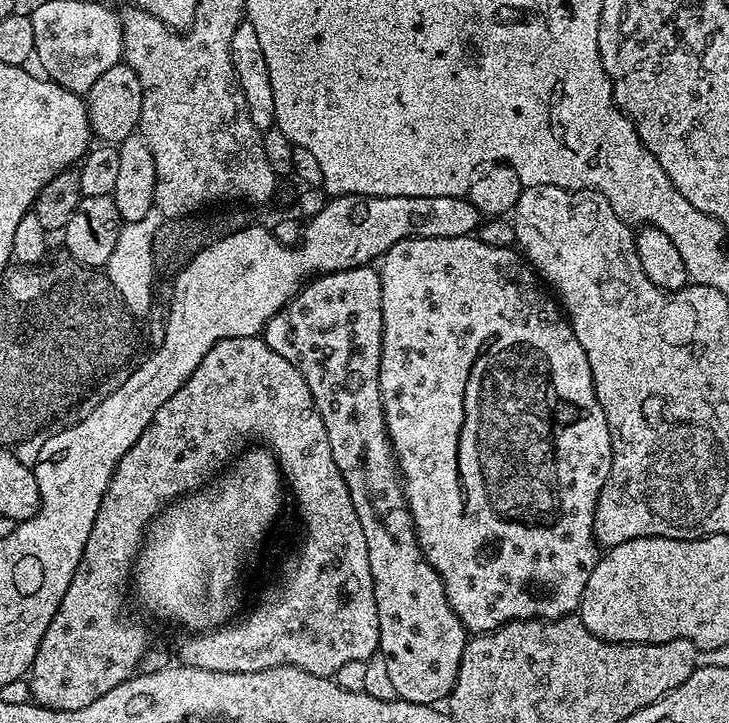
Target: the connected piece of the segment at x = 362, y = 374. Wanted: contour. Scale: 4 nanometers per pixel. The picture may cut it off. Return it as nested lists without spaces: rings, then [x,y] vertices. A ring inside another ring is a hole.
[[[361,266],[358,268],[347,268],[344,272],[325,272],[309,279],[304,287],[285,304],[274,318],[264,328],[262,338],[274,354],[282,354],[286,362],[290,362],[306,378],[306,386],[310,386],[310,394],[316,403],[318,414],[326,426],[326,434],[330,438],[330,450],[334,454],[334,462],[346,482],[346,490],[350,490],[350,498],[354,502],[354,510],[358,514],[358,522],[362,522],[362,531],[366,534],[366,550],[370,554],[370,574],[374,582],[374,602],[378,606],[378,630],[380,631],[380,647],[378,655],[386,662],[386,670],[390,674],[390,683],[393,684],[396,696],[406,702],[415,704],[439,705],[447,701],[454,682],[458,678],[458,666],[462,662],[464,646],[468,643],[470,636],[465,626],[454,614],[450,602],[446,598],[446,590],[442,578],[430,566],[430,562],[420,549],[420,543],[416,540],[416,529],[412,526],[412,516],[408,512],[408,506],[404,502],[402,481],[394,467],[392,445],[388,443],[388,431],[384,429],[384,411],[380,402],[380,350],[382,348],[382,286],[380,285],[380,273],[375,267]]]

